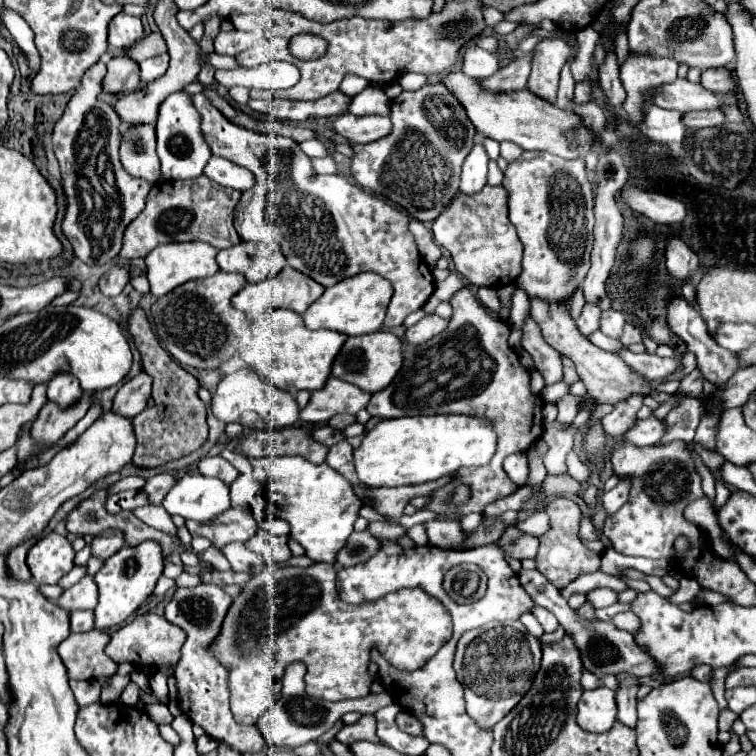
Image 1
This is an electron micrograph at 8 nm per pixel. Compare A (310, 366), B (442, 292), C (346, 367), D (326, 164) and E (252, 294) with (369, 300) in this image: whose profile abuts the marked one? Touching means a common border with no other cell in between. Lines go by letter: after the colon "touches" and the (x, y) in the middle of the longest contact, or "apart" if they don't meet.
A: touches (322, 328)
B: apart
C: touches (365, 334)
D: apart
E: touches (313, 302)

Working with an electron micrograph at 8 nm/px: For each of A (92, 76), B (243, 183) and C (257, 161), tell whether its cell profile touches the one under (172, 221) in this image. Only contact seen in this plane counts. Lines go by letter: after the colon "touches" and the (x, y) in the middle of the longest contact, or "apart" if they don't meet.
A: touches (133, 219)
B: touches (220, 184)
C: touches (233, 218)

